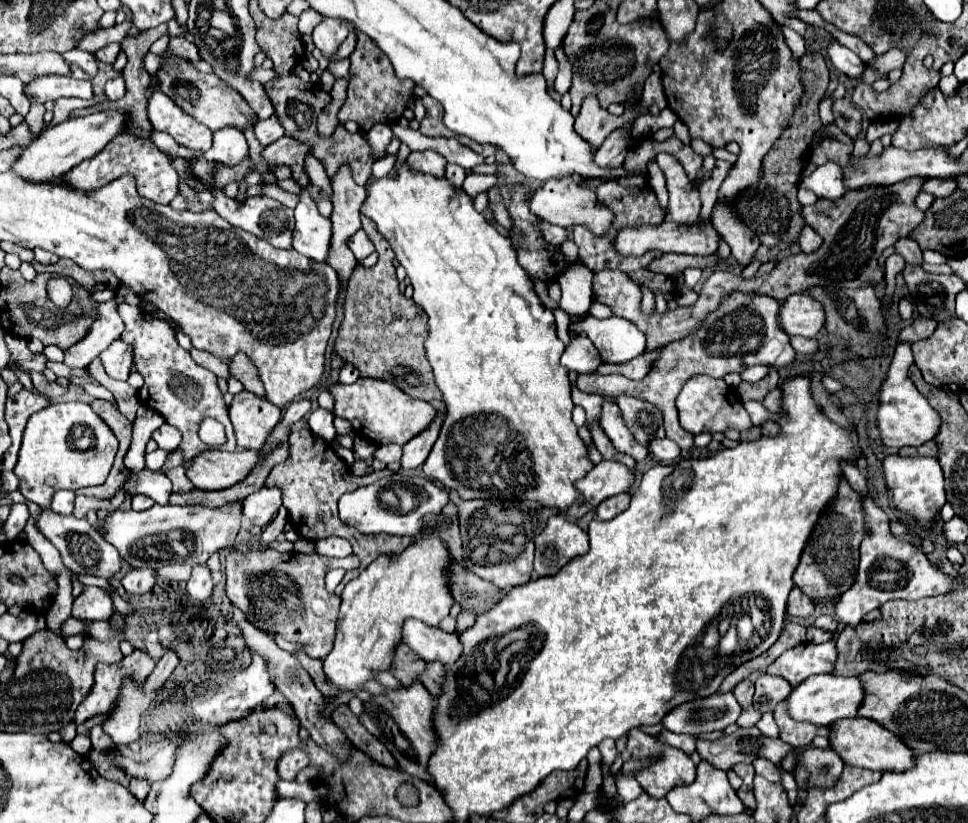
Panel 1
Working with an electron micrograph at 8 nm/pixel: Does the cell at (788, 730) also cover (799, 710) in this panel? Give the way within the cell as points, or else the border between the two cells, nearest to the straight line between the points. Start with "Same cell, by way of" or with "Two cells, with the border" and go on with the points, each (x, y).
Two cells, with the border (784, 702), (786, 703), (788, 714), (790, 715), (790, 718), (792, 720), (795, 720), (796, 722), (809, 722), (819, 727), (829, 726)

